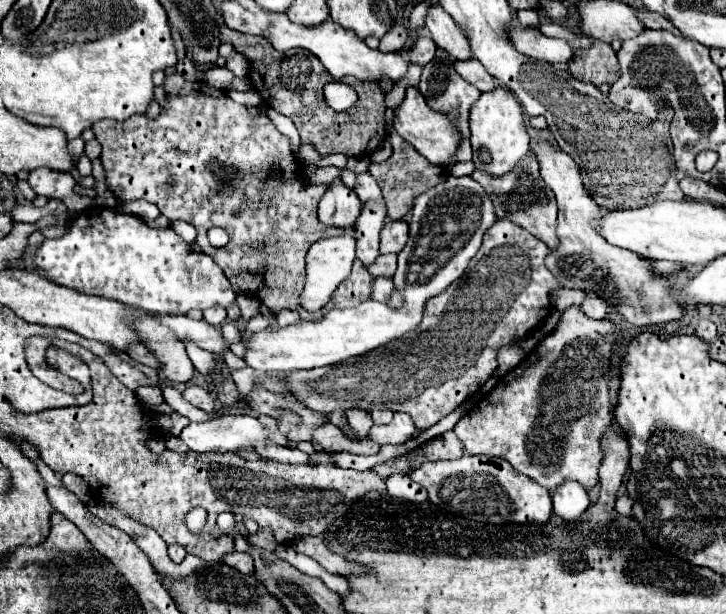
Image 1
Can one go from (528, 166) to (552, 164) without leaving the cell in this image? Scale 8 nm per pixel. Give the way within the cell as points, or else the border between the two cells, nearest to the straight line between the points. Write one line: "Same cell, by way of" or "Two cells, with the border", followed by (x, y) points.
Two cells, with the border (531, 149), (537, 154), (540, 163), (540, 174), (542, 175), (544, 182), (554, 191), (556, 197), (558, 207), (556, 236), (558, 236), (558, 244)

